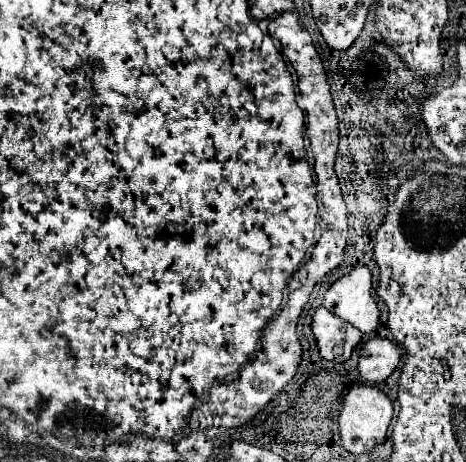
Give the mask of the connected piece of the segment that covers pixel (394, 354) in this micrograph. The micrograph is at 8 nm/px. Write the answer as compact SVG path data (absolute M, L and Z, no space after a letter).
M373 337L361 345L357 371L369 383L385 381L401 361L399 347L383 337Z

